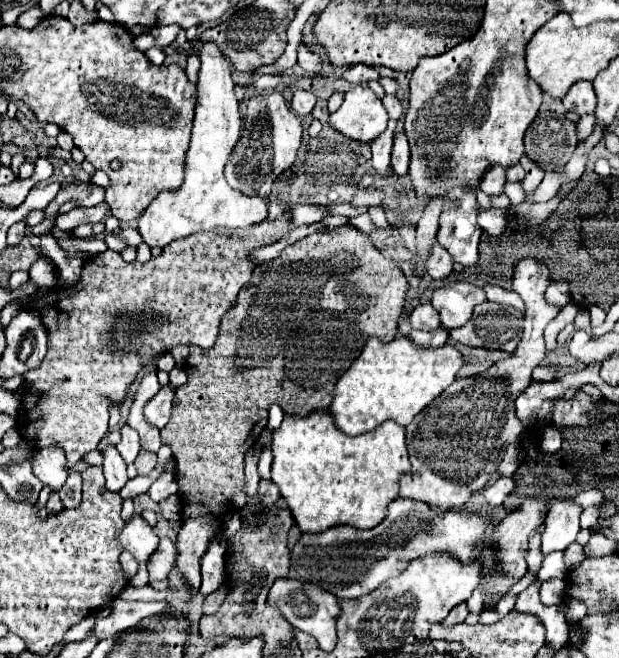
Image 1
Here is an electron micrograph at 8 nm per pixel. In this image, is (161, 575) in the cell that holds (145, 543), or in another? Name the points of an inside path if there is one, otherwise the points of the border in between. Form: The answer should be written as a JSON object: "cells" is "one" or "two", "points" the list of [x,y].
{"cells":"two","points":[[148,584],[147,562],[149,560],[149,557],[152,557],[152,554],[156,552],[160,538]]}

